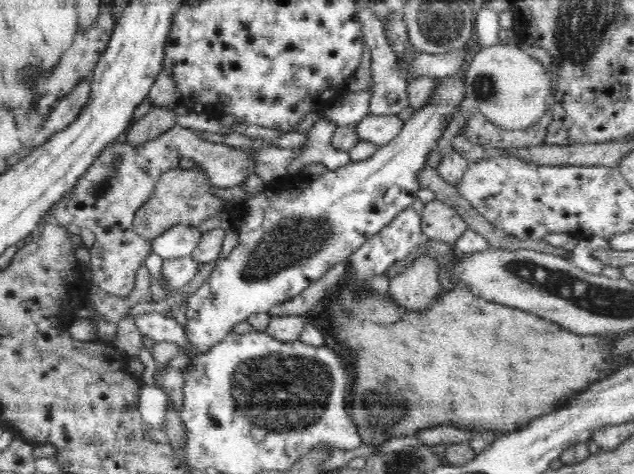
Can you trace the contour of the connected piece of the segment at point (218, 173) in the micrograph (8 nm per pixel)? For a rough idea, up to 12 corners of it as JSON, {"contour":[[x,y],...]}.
{"contour":[[175,125],[123,136],[50,208],[124,298],[152,251],[136,211],[180,158],[218,188],[256,179],[256,150]]}

